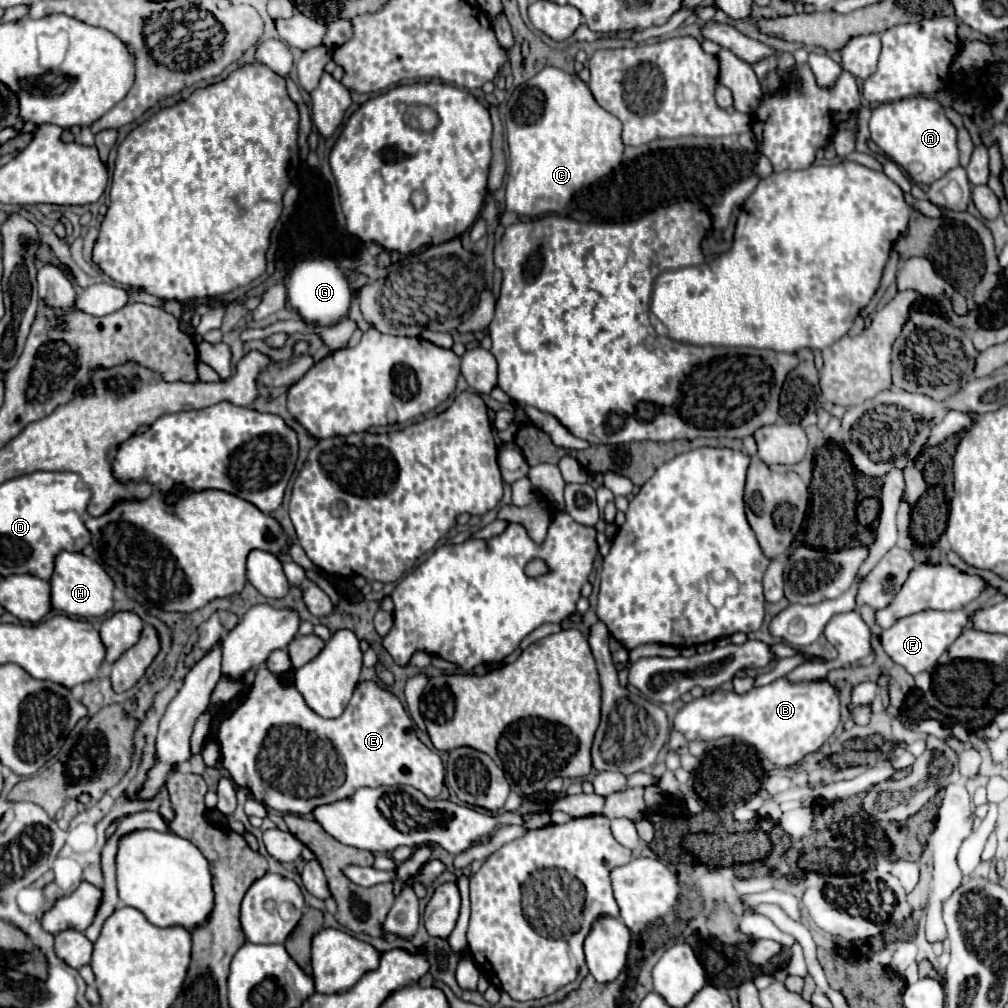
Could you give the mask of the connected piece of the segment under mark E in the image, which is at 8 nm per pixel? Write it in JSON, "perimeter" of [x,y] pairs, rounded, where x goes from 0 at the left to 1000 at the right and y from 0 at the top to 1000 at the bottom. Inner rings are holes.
{"perimeter":[[[258,661],[246,692],[228,708],[228,716],[224,714],[216,720],[216,734],[220,738],[220,758],[230,768],[230,774],[238,782],[248,782],[254,794],[260,794],[278,808],[308,808],[312,800],[345,792],[359,780],[407,778],[425,792],[435,792],[440,780],[440,758],[437,750],[415,734],[410,715],[397,694],[371,677],[357,677],[337,714],[323,714],[304,700],[292,681],[280,681],[264,661]]]}

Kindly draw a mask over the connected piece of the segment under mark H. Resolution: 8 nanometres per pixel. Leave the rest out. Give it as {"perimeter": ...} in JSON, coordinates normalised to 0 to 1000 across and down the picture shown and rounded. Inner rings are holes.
{"perimeter":[[[60,548],[56,552],[56,563],[54,571],[50,575],[52,581],[52,601],[58,607],[63,607],[67,611],[75,613],[97,613],[111,605],[113,601],[113,577],[111,573],[101,565],[97,558],[91,554],[79,550],[79,548]]]}

